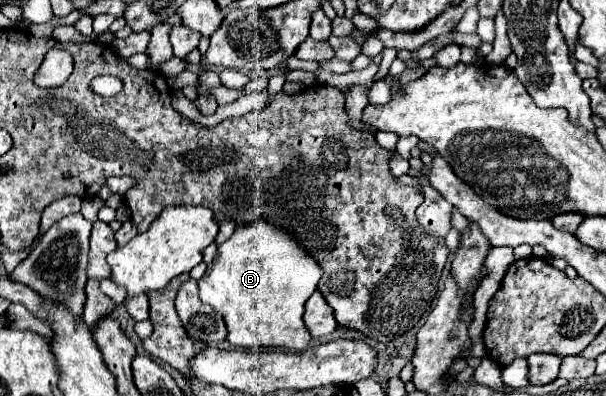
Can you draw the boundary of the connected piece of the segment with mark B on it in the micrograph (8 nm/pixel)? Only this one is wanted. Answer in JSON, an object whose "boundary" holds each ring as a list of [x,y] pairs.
{"boundary":[[[255,221],[241,225],[231,239],[219,245],[219,253],[199,279],[199,297],[223,315],[227,325],[227,341],[233,347],[303,351],[311,345],[311,333],[303,323],[305,301],[317,289],[323,271],[313,257],[285,231]]]}

